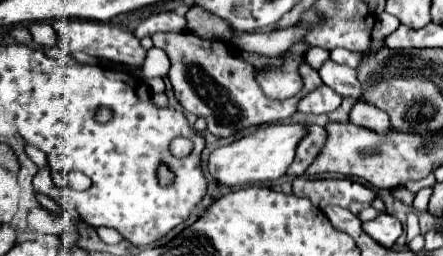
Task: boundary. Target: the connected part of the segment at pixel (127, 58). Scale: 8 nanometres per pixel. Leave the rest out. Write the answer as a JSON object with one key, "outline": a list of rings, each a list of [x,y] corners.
{"outline":[[[55,19],[51,27],[57,33],[57,45],[67,53],[83,51],[87,55],[93,55],[111,63],[127,65],[127,67],[141,67],[145,61],[145,49],[126,27],[99,23],[99,21],[83,21],[83,19]]]}

